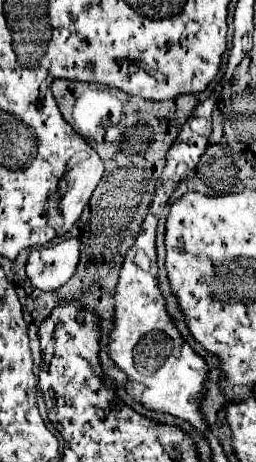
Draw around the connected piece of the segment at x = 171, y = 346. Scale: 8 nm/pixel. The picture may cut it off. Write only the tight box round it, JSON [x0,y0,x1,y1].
[107,207,209,433]

